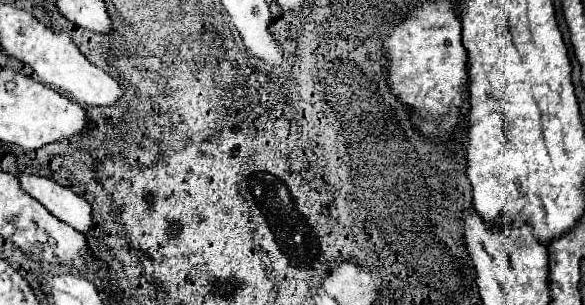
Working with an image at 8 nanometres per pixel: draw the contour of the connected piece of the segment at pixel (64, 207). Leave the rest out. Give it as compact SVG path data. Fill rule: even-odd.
M23 174L19 176L23 190L43 204L55 218L73 226L79 232L91 230L91 206L71 190L61 190L61 184L49 178Z

